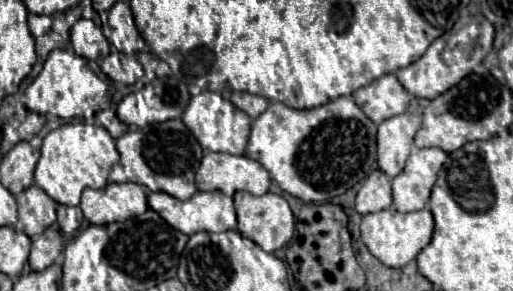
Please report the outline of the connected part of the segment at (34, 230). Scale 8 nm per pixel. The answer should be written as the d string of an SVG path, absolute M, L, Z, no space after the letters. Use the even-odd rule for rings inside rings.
M29 186L17 196L19 204L19 220L25 226L25 234L29 238L39 236L55 222L57 202L51 200L39 186Z

